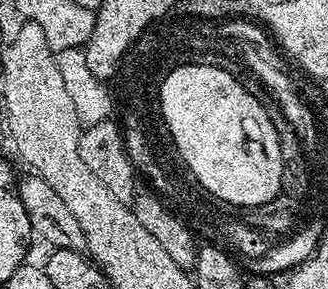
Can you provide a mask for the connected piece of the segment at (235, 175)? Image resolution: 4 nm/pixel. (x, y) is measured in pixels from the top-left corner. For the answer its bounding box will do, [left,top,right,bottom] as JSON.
[160,65,284,208]

